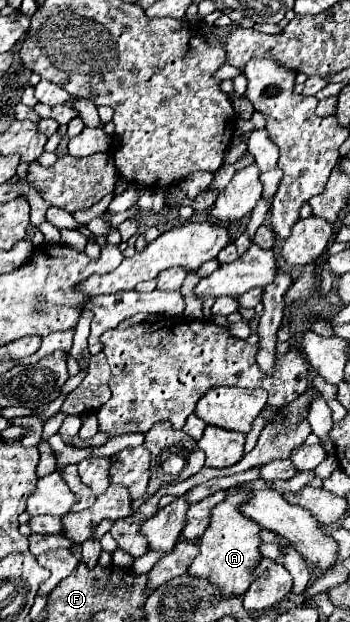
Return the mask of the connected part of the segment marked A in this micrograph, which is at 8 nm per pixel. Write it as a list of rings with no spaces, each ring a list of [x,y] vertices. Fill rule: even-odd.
[[[249,493],[227,495],[227,499],[211,511],[211,523],[201,537],[201,553],[189,567],[189,575],[207,577],[223,591],[223,595],[243,595],[249,589],[251,581],[255,581],[253,571],[255,565],[259,565],[261,561],[261,527],[249,517],[245,517],[239,509],[243,503],[247,503],[247,499]]]

